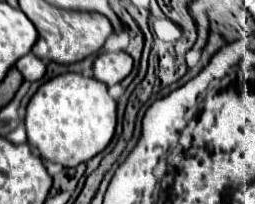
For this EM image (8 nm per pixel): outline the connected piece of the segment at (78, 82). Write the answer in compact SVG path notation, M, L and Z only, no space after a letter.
M65 73L43 83L29 99L25 109L27 143L39 151L47 161L63 167L77 167L101 153L115 133L115 99L107 93L107 85L83 77L79 73Z

